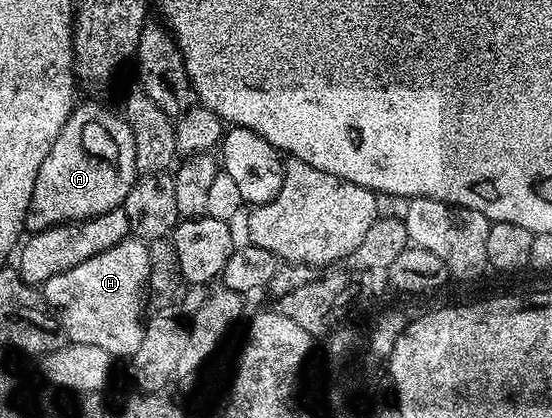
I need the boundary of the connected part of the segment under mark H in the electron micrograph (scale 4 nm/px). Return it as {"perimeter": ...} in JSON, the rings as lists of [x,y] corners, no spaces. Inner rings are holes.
{"perimeter":[[[128,238],[109,246],[109,250],[93,254],[79,264],[83,267],[83,343],[97,346],[113,358],[134,357],[141,346],[145,331],[145,297],[147,295],[147,275],[149,274],[149,248],[138,238]]]}

